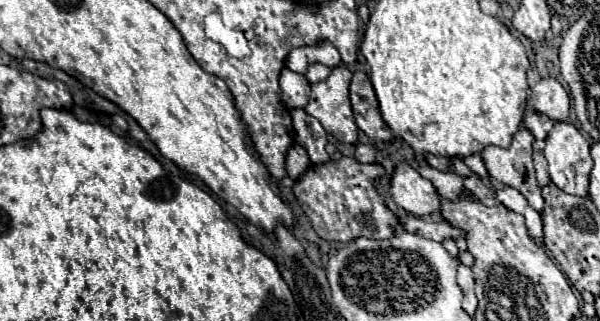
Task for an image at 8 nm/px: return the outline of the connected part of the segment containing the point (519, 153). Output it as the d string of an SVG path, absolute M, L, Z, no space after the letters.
M521 128L513 136L513 144L509 148L499 148L499 146L485 146L481 152L481 158L487 166L487 172L491 178L503 182L505 186L517 188L527 202L541 212L543 210L543 198L539 184L535 180L535 168L531 160L531 144L533 144L533 134L525 128Z

